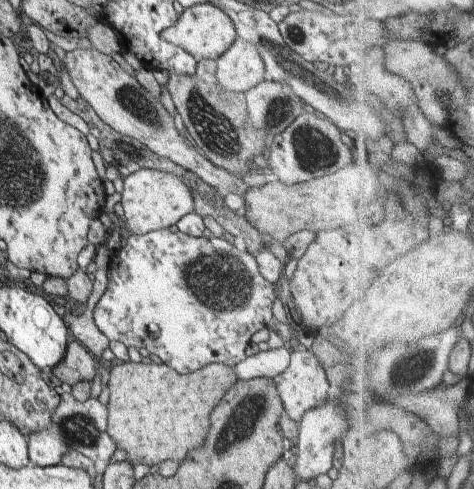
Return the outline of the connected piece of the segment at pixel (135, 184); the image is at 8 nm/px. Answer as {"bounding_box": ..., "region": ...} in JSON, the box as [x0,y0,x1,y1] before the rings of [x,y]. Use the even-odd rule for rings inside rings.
{"bounding_box":[120,166,195,235],"region":[[[145,166],[122,179],[124,190],[122,190],[120,202],[124,210],[124,221],[121,221],[121,226],[126,235],[143,235],[168,229],[186,214],[195,212],[194,196],[190,188],[180,180],[180,176],[174,173],[148,169]]]}

